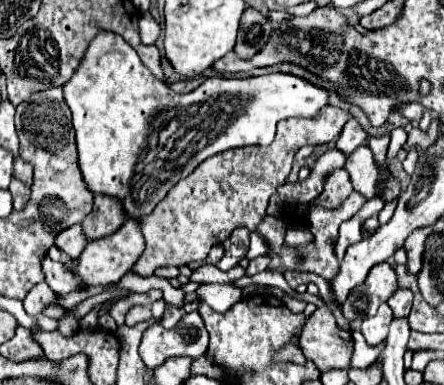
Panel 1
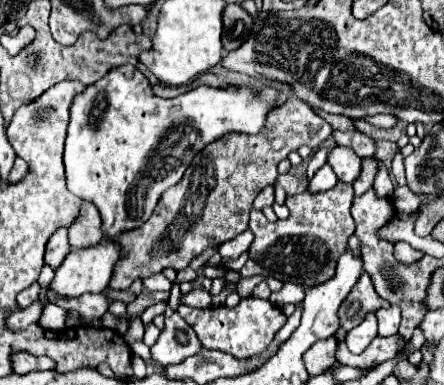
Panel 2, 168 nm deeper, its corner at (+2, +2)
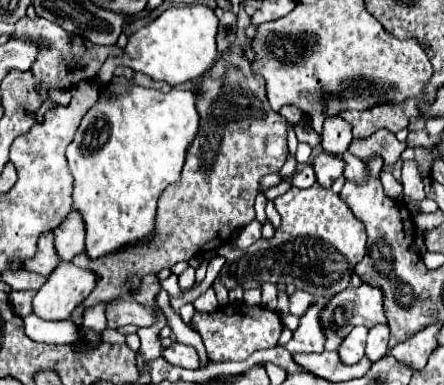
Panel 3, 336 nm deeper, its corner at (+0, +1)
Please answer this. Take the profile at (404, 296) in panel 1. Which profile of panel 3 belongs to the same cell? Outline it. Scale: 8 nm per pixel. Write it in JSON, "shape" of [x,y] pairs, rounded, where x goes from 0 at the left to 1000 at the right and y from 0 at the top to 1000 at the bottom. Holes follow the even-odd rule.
{"shape":[[[842,847],[829,862],[829,888],[824,888],[824,930],[842,945],[851,930],[860,930],[874,909],[874,847]]]}

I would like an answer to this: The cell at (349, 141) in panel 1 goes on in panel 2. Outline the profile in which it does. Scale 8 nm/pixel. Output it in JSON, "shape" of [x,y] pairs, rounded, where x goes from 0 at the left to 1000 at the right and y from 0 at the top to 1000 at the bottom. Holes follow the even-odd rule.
{"shape":[[[721,382],[707,403],[703,403],[703,413],[698,413],[698,423],[694,423],[694,465],[734,423],[734,413],[739,413],[739,397],[743,397],[743,387],[739,382]]]}

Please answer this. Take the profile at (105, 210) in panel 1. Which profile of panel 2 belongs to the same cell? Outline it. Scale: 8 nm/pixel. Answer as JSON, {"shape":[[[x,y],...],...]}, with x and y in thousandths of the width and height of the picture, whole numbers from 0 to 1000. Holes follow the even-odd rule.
{"shape":[[[189,522],[176,569],[158,584],[153,600],[162,647],[185,647],[225,631],[234,621],[234,600],[225,595],[225,548],[207,538],[203,522]]]}

